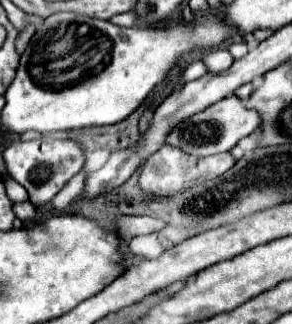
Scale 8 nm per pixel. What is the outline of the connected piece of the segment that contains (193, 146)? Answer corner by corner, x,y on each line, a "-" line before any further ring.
228,96
222,98
220,102
208,106
206,110
186,118
184,122
180,122
166,138
166,144
172,144
192,156
210,156
210,154
220,154
220,152
228,152
232,150
240,138
248,136
250,132
254,132
260,126
260,116
258,110
248,110
244,106
244,100
238,96

